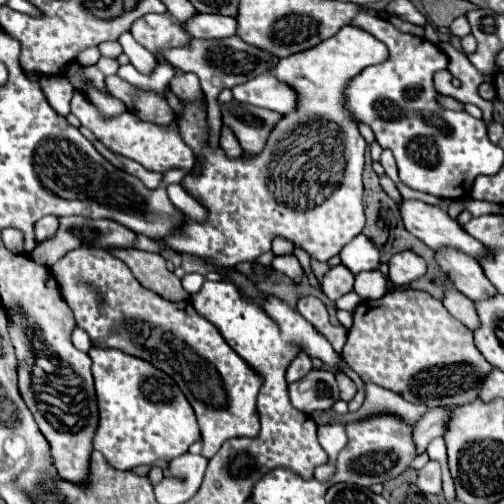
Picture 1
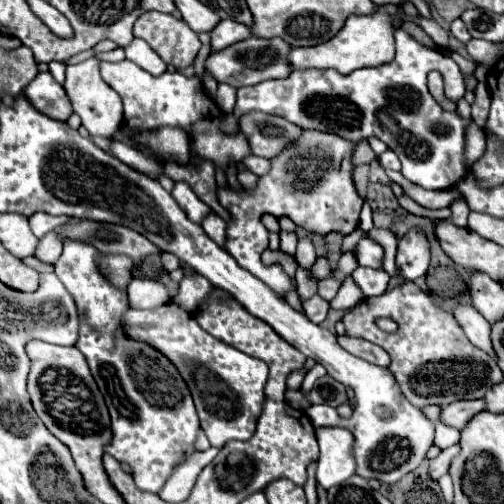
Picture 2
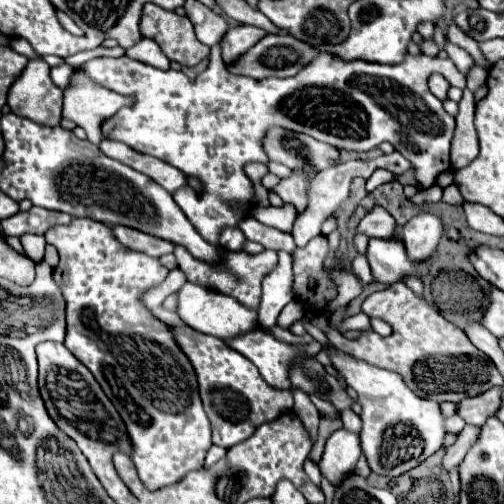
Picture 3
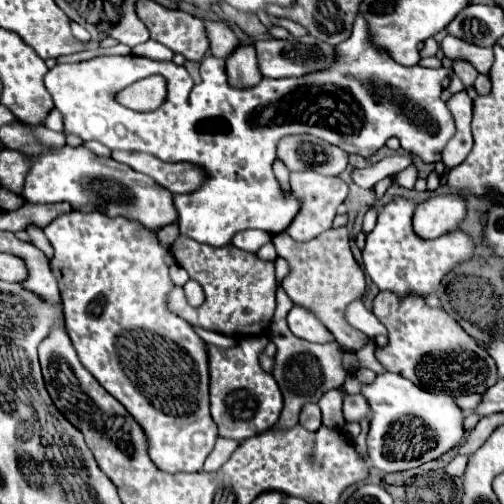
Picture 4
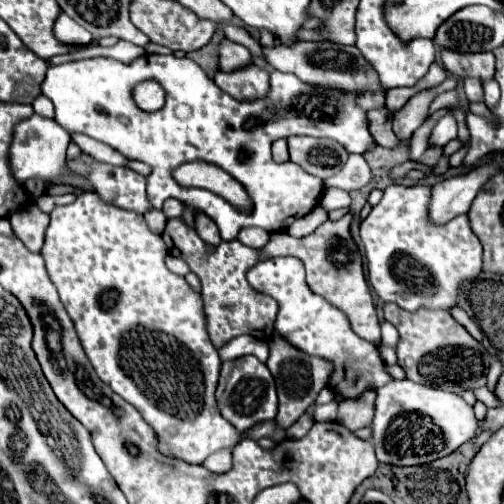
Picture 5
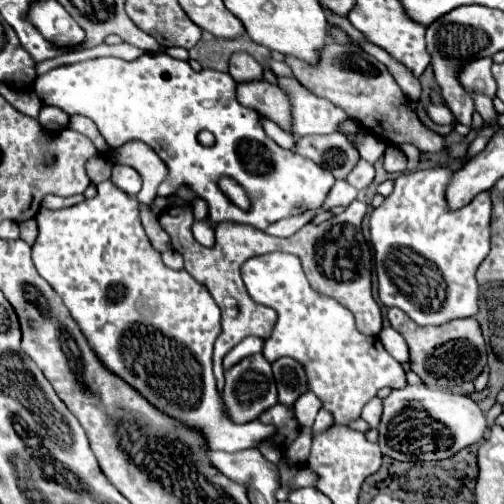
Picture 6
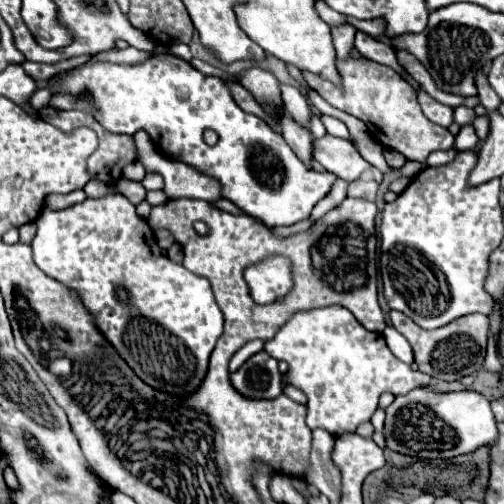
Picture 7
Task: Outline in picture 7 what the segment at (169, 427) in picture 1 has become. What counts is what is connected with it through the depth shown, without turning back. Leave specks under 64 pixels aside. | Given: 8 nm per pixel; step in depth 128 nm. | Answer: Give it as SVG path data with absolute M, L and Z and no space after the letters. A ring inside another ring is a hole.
M116 190L104 198L98 198L98 200L92 200L92 198L86 198L84 202L80 204L74 204L66 210L48 210L48 208L42 208L42 212L38 214L36 218L36 226L38 226L38 232L36 232L36 238L32 240L32 250L34 250L34 262L38 264L40 270L44 270L50 278L54 280L60 280L62 284L66 284L68 288L76 290L84 302L84 306L96 316L96 326L100 328L100 332L110 340L110 344L120 352L120 356L130 364L130 368L150 386L154 386L156 390L166 390L170 394L178 394L178 396L184 396L188 392L194 392L204 374L206 374L206 368L208 368L208 358L210 358L210 352L214 350L218 338L222 336L222 330L224 330L224 318L222 318L222 312L214 300L214 294L212 294L212 288L210 288L210 282L206 278L200 278L196 276L194 272L186 270L182 264L176 264L172 260L168 260L166 256L160 254L160 248L156 244L156 236L154 232L150 230L150 226L146 224L144 218L140 218L136 214L136 208L132 202L128 202L122 194L118 194Z

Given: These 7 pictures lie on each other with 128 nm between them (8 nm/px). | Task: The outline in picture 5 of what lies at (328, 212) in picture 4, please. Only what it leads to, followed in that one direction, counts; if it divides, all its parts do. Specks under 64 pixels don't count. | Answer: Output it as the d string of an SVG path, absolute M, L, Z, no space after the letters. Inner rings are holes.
M350 154L344 168L336 176L324 180L324 188L338 186L344 190L356 190L364 188L368 182L370 182L369 165L361 155ZM318 204L310 214L306 214L306 216L300 218L300 220L296 220L296 222L288 228L288 232L290 232L292 236L296 236L296 238L308 236L308 234L314 232L324 220L328 220L328 212Z

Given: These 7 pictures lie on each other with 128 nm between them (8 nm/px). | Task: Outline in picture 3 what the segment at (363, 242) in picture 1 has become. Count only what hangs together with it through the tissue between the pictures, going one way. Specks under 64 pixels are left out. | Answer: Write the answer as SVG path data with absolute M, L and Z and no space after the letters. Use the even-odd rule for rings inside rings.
M400 236L370 238L366 256L368 256L374 280L384 286L402 282L408 276L418 276L418 278L426 276L430 270L430 262L434 258L430 256L430 260L424 260L424 262L410 260Z

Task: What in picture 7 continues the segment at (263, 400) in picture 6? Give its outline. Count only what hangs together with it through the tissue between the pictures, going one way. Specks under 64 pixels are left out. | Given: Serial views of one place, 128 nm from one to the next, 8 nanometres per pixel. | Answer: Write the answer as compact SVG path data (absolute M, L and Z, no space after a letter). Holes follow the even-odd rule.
M258 352L232 376L232 386L248 398L276 398L282 394L282 374L278 362L268 352Z

